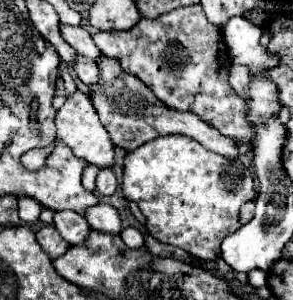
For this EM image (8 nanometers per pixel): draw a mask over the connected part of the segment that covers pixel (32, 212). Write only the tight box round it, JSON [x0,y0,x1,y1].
[18,196,42,224]

